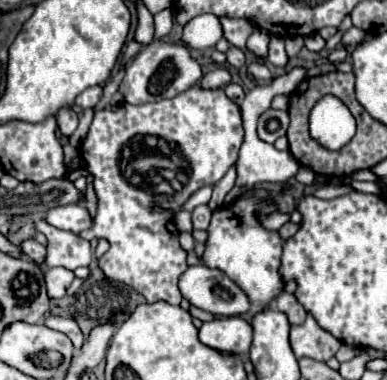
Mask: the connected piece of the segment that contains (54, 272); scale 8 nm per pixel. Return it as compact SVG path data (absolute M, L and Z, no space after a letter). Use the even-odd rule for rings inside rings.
M62 267L46 269L46 287L48 287L48 297L50 299L62 299L66 295L66 289L74 281L74 273Z

